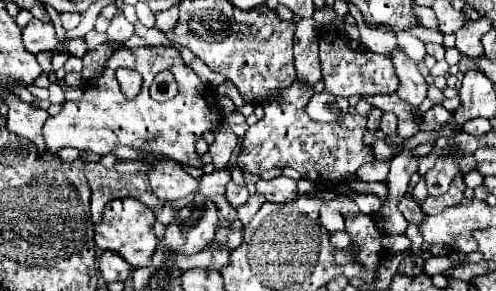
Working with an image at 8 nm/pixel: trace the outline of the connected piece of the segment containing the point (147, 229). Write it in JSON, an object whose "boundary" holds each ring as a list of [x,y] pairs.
{"boundary":[[[137,199],[109,201],[109,205],[105,205],[105,211],[103,211],[103,221],[95,225],[95,243],[103,251],[119,253],[133,267],[149,265],[149,257],[153,255],[157,247],[157,237],[153,233],[153,221],[155,221],[153,211]]]}

